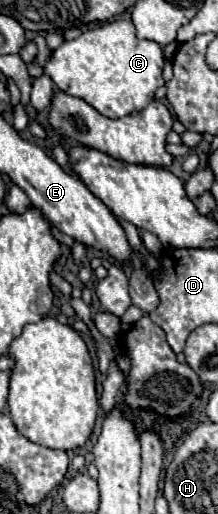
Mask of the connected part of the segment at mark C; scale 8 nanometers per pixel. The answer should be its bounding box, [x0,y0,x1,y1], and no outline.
[44,19,164,119]

